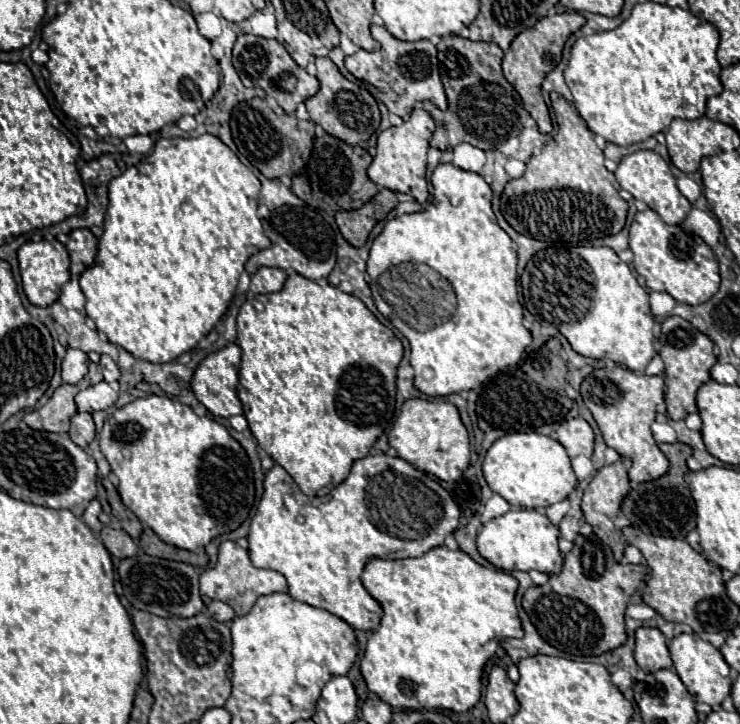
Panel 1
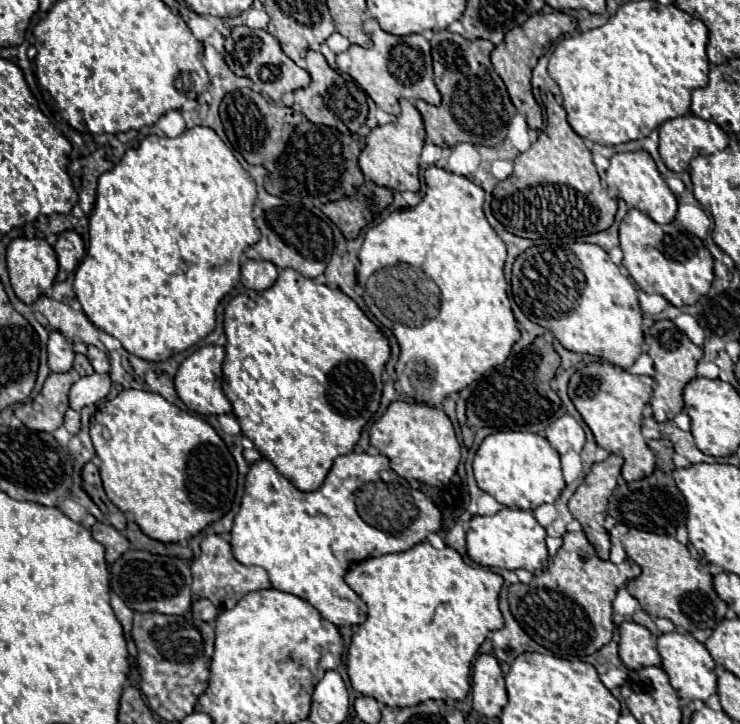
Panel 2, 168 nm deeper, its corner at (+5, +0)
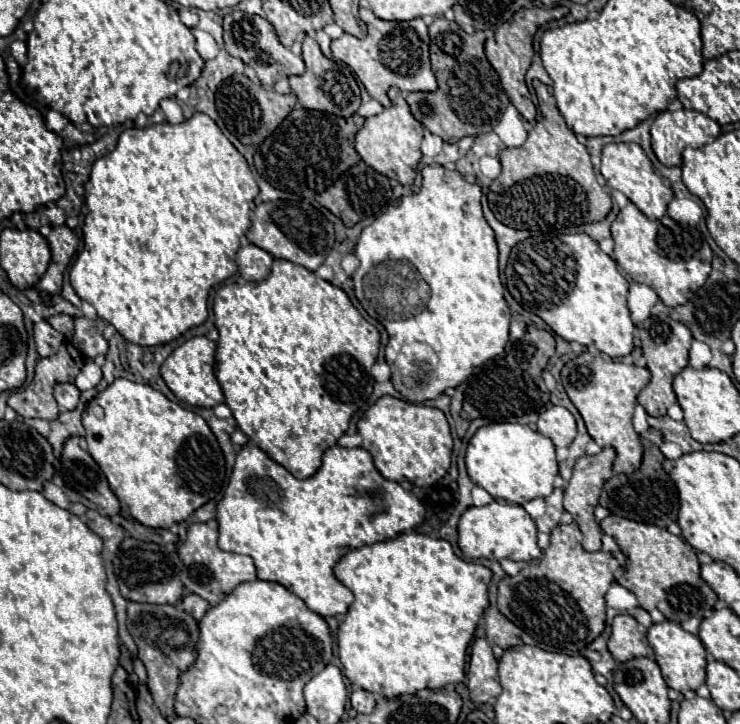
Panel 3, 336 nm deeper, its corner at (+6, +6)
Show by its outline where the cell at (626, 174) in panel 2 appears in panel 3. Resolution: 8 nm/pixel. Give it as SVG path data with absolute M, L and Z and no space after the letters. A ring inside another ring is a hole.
M609 143L603 147L601 153L601 175L605 177L607 185L611 189L617 189L625 193L639 209L643 215L649 219L661 219L667 215L667 205L673 201L673 189L663 183L663 179L653 171L653 165L641 145L637 143Z

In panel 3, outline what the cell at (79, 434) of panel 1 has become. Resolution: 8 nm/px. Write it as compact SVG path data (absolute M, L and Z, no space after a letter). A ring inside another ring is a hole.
M59 383L55 387L55 399L61 411L73 411L79 403L79 389L73 383Z

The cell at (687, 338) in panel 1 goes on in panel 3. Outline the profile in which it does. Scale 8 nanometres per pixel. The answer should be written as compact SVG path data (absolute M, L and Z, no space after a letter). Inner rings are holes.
M655 315L655 317L645 319L643 323L637 325L637 331L639 331L639 339L641 339L643 357L647 359L647 369L651 373L651 381L639 393L637 401L645 407L645 411L650 416L664 416L667 409L677 401L677 397L673 393L673 379L677 373L681 373L689 365L689 349L693 343L693 335L683 323L673 321L667 315Z

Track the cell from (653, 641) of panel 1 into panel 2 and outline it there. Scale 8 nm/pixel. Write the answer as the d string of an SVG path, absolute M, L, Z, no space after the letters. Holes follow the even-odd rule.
M624 621L620 625L618 655L628 669L642 669L650 665L660 665L660 655L656 651L656 639L646 631L646 627Z

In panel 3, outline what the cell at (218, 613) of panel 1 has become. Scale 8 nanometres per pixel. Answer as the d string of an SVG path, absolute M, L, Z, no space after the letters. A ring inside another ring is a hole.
M189 593L189 595L183 597L183 609L185 609L187 613L191 613L195 619L201 619L201 617L207 613L209 603L207 603L203 597L197 597L197 595Z

